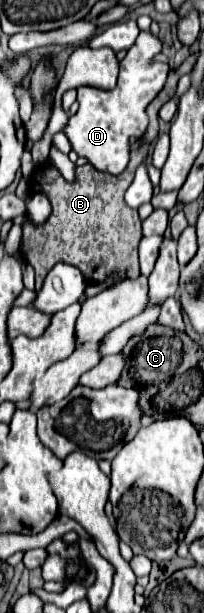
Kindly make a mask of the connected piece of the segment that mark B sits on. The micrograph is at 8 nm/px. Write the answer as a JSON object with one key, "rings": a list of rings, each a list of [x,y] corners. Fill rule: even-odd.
{"rings":[[[178,68],[170,70],[164,88],[158,92],[152,104],[148,104],[148,116],[150,116],[148,130],[140,138],[142,142],[140,148],[136,148],[130,154],[130,164],[120,176],[100,172],[90,164],[86,164],[86,166],[76,166],[74,182],[66,182],[56,166],[40,164],[34,168],[32,178],[28,182],[30,192],[46,194],[52,204],[50,220],[46,220],[44,224],[34,224],[30,218],[22,222],[20,254],[36,270],[36,290],[42,288],[46,268],[52,268],[59,262],[78,266],[84,278],[92,284],[104,284],[110,274],[116,274],[116,282],[128,278],[134,280],[140,274],[138,268],[138,242],[142,238],[140,218],[138,212],[124,202],[124,192],[132,184],[136,168],[144,164],[148,158],[148,146],[158,136],[158,110],[164,104],[164,100],[170,100],[174,96],[178,78],[180,78],[180,70]]]}

